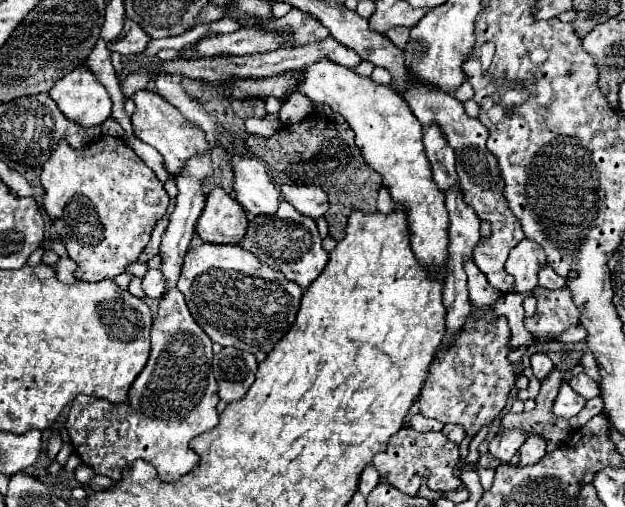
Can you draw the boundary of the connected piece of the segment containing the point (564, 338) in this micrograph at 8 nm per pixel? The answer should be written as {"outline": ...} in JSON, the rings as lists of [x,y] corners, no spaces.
{"outline":[[[581,325],[570,327],[560,337],[556,337],[556,341],[562,343],[577,343],[584,341],[587,336],[585,328]]]}

